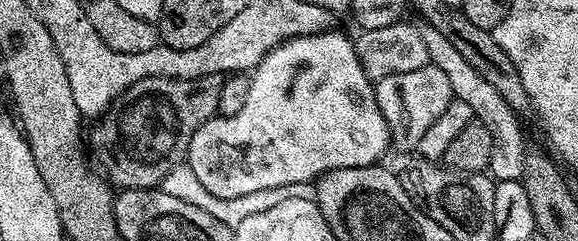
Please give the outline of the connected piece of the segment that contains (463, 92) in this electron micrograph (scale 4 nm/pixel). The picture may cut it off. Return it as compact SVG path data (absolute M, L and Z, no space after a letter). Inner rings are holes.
M423 26L421 32L424 45L428 45L430 62L448 76L454 98L465 101L472 109L475 120L484 124L488 133L492 133L492 161L488 168L489 174L495 180L521 179L528 148L522 141L522 127L518 124L521 123L520 116L512 110L508 101L504 101L504 97L500 97L500 93L496 93L492 85L488 85L488 81L484 81L484 77L480 77L480 73L476 73L476 69L472 69L472 65L468 65L468 61L464 61L464 57L460 57L460 53L456 53L456 49L444 37L440 37L440 33L436 33L436 29Z

